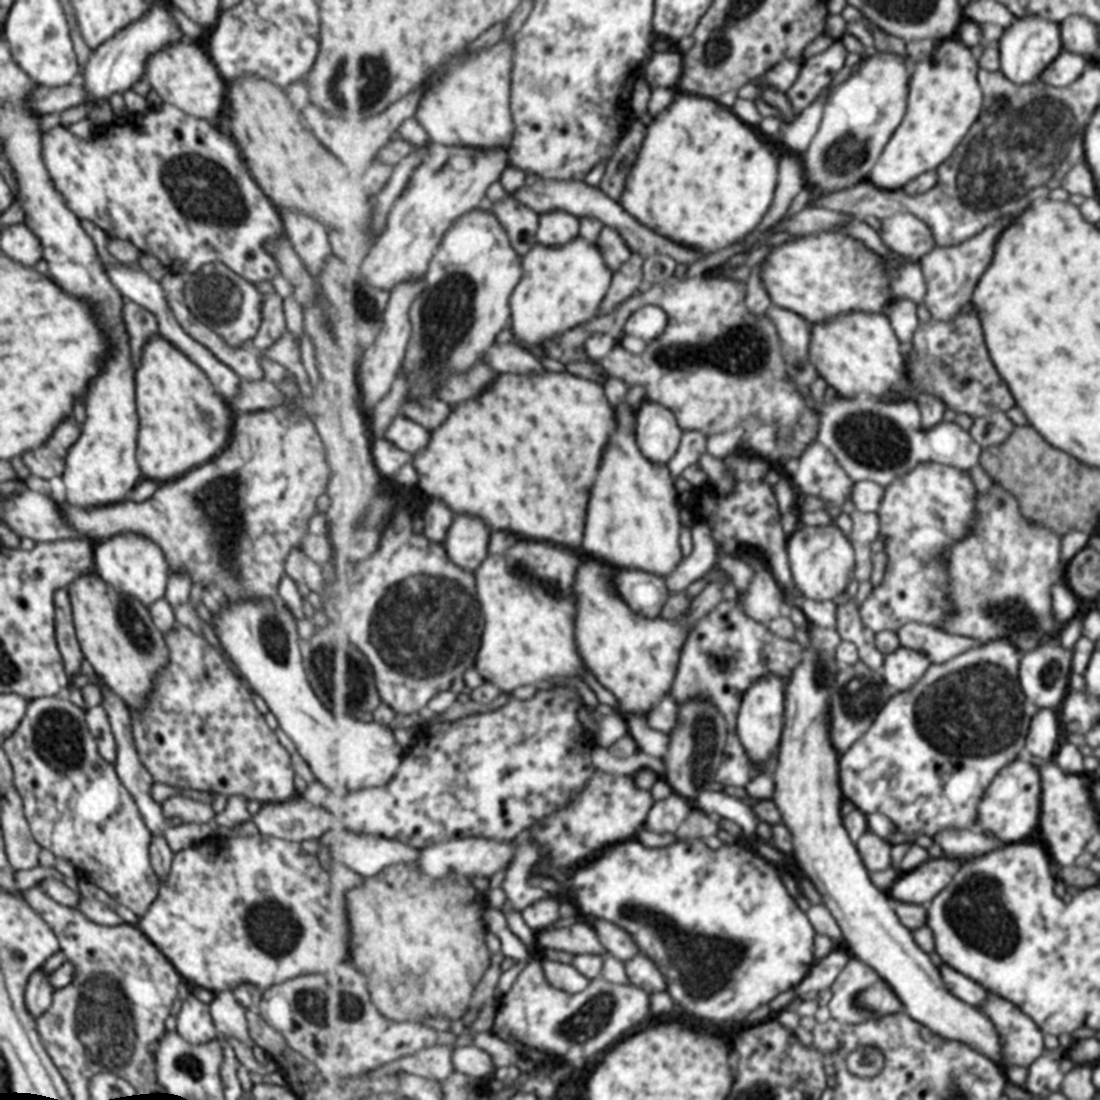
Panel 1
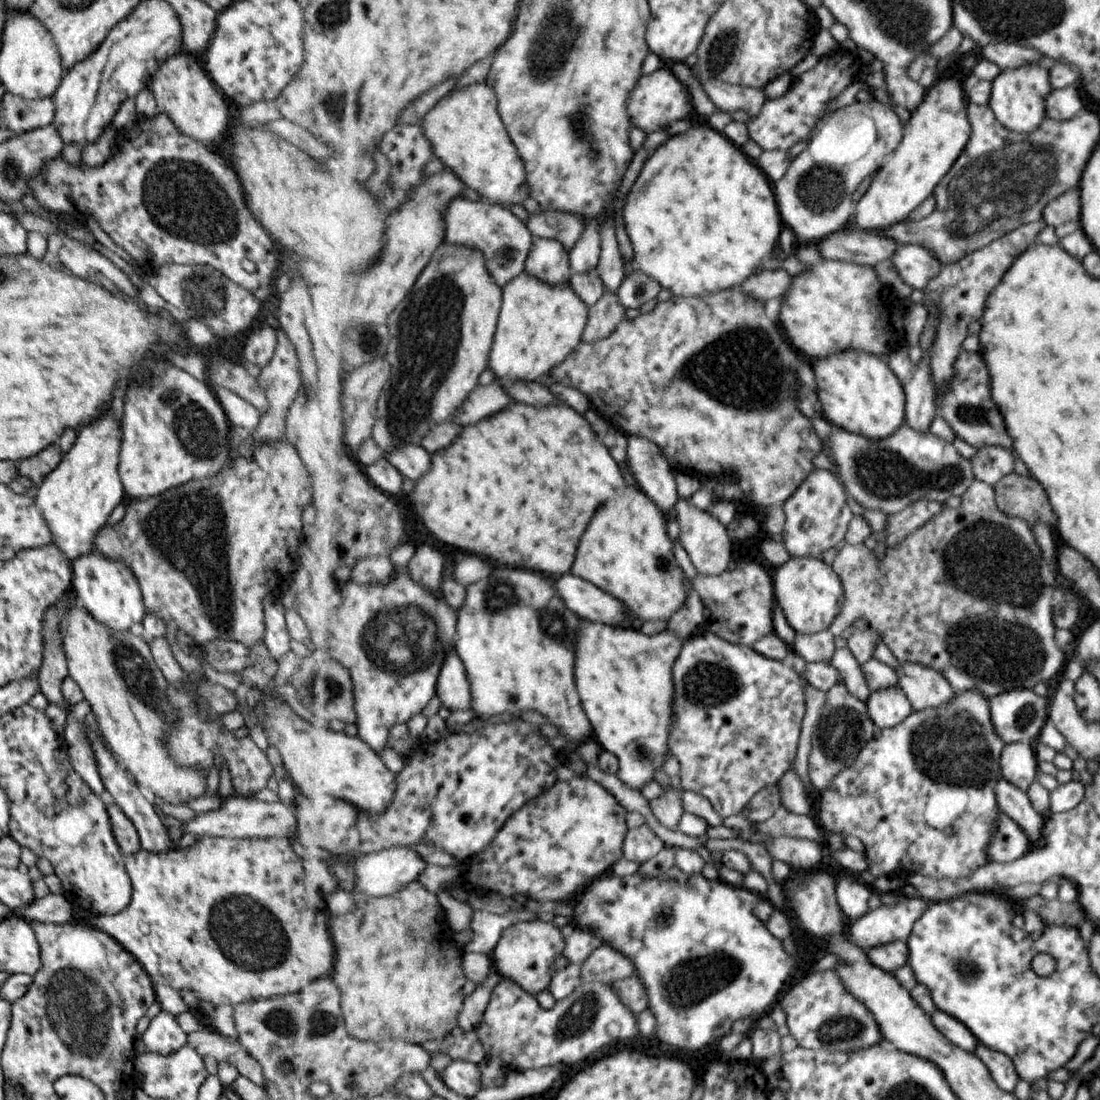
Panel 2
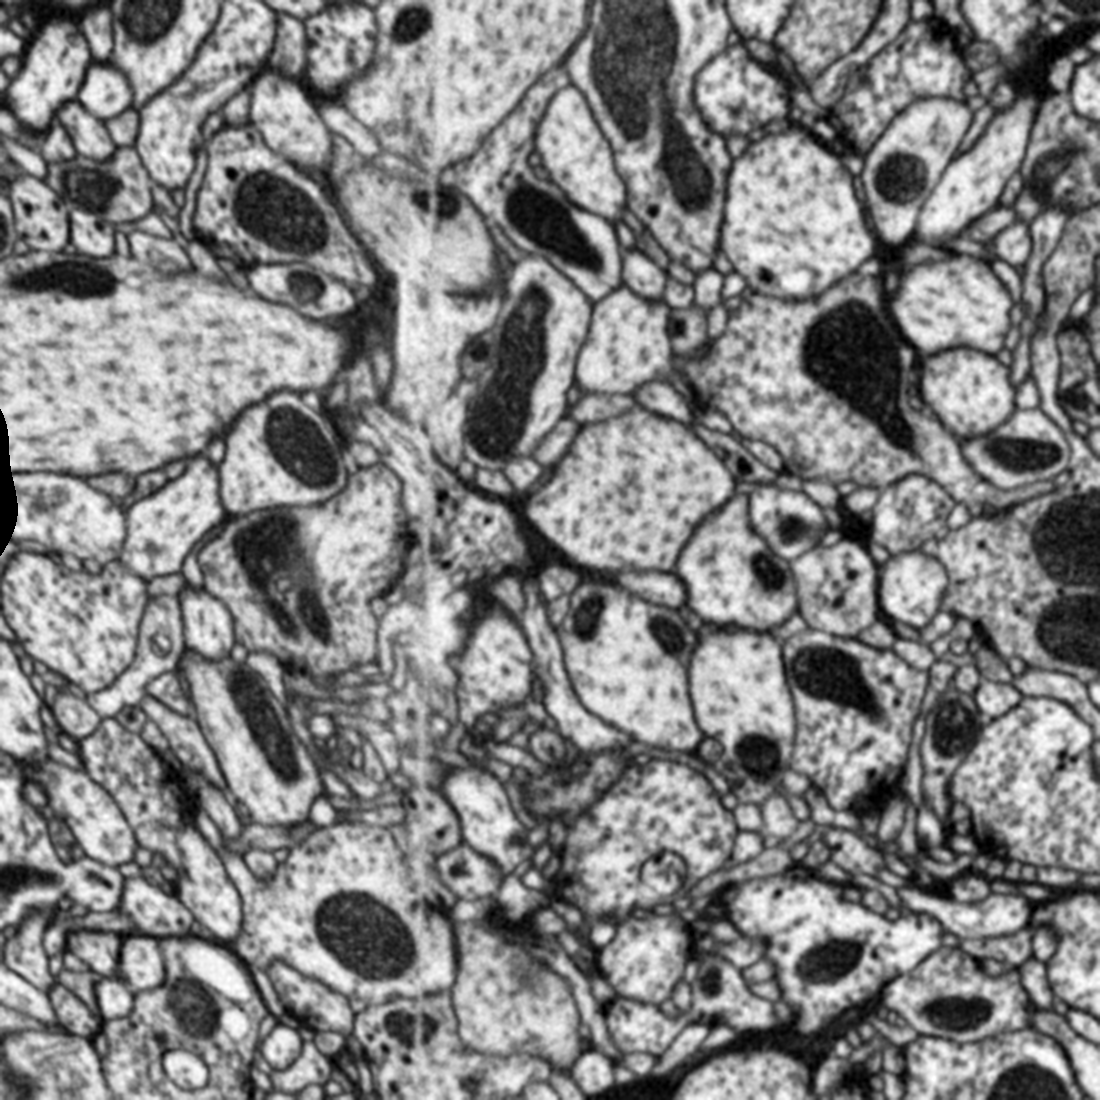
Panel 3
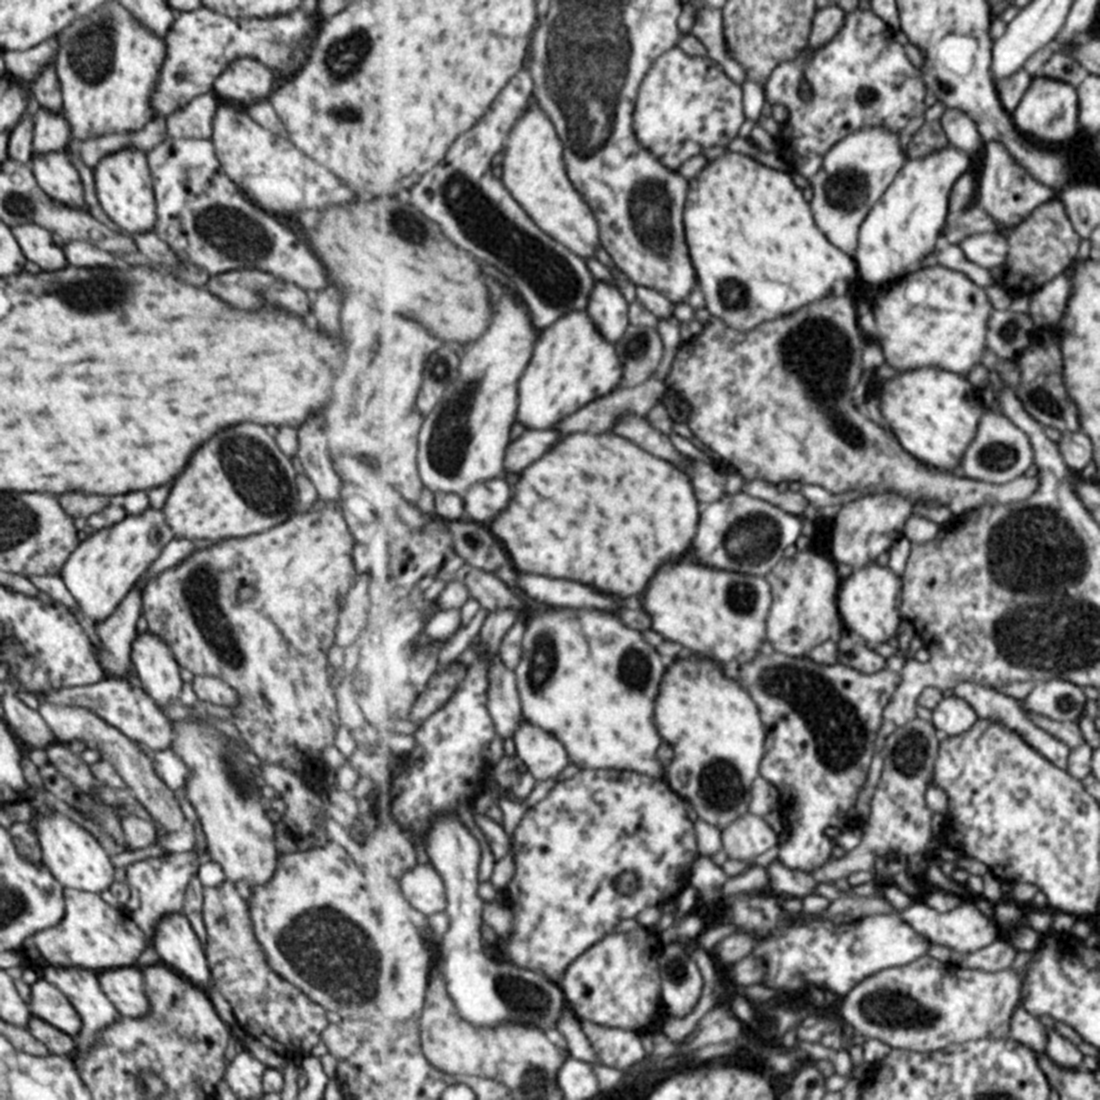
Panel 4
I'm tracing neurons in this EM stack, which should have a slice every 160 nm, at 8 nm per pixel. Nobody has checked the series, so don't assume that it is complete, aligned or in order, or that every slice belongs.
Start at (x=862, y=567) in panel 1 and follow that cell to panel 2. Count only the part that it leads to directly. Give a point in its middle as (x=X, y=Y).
(x=970, y=595)

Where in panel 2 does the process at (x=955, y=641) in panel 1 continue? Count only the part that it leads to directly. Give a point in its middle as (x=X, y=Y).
(x=927, y=689)

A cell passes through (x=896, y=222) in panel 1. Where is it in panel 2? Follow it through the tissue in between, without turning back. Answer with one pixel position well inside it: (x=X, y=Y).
(x=917, y=267)

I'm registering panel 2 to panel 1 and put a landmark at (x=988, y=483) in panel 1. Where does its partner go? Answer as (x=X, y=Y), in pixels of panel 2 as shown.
(x=973, y=513)

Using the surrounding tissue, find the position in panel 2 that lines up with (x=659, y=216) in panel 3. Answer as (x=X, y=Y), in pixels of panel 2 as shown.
(x=570, y=224)

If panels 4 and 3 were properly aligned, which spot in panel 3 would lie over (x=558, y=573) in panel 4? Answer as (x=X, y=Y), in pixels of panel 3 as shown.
(x=601, y=562)

